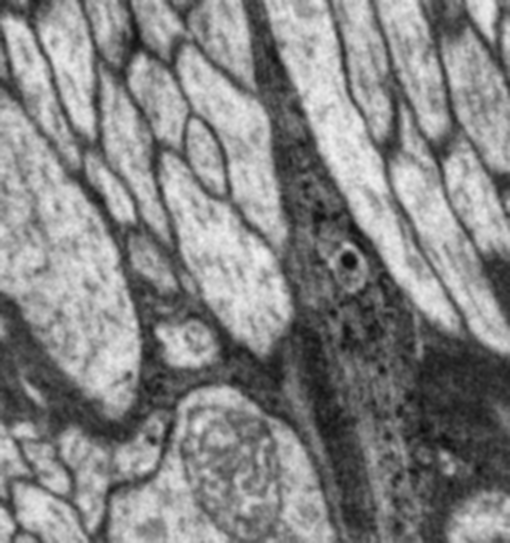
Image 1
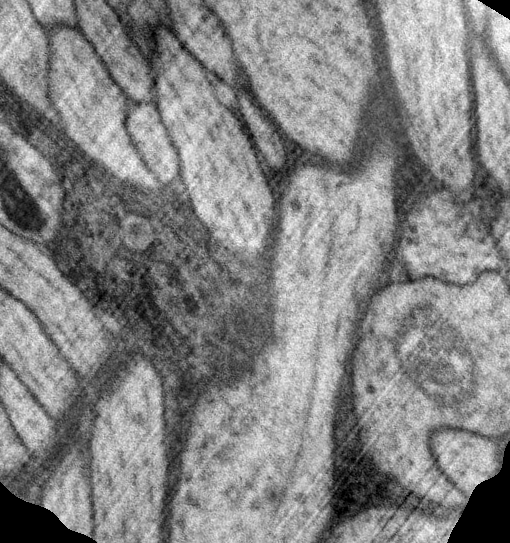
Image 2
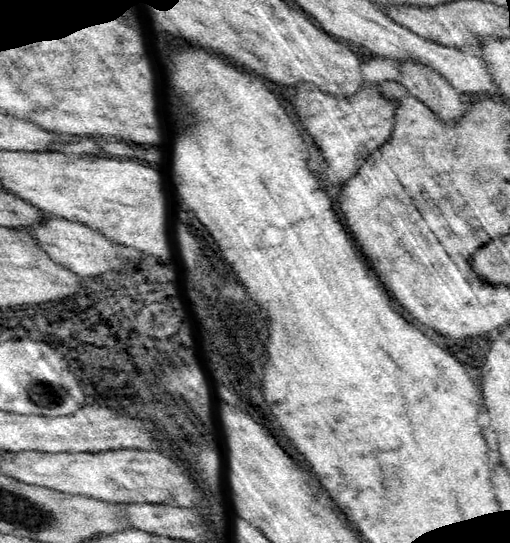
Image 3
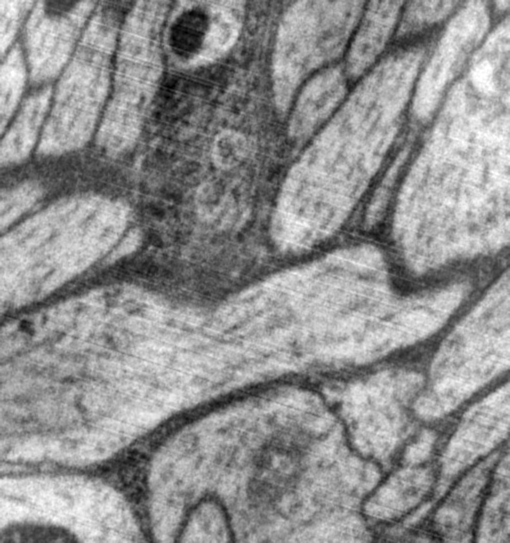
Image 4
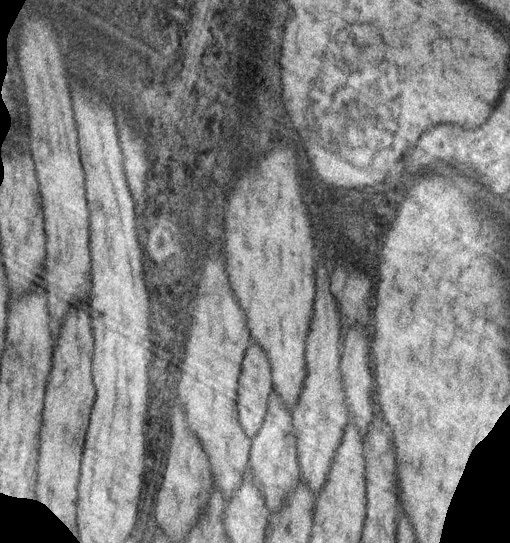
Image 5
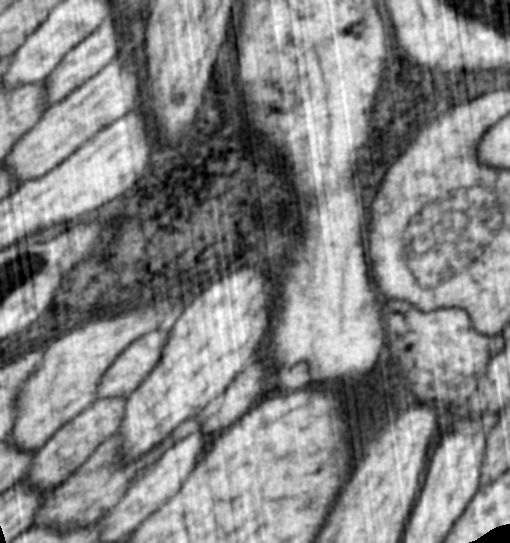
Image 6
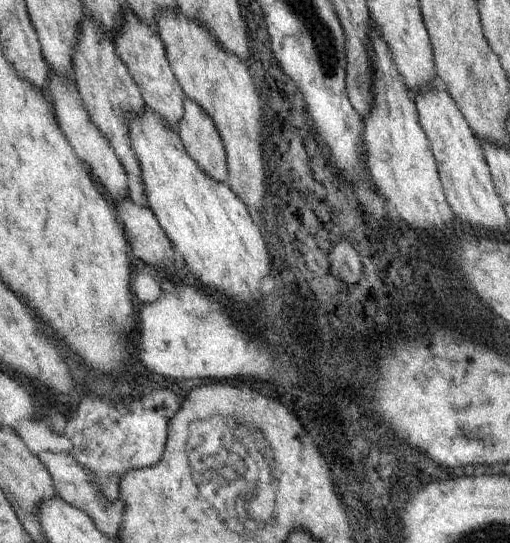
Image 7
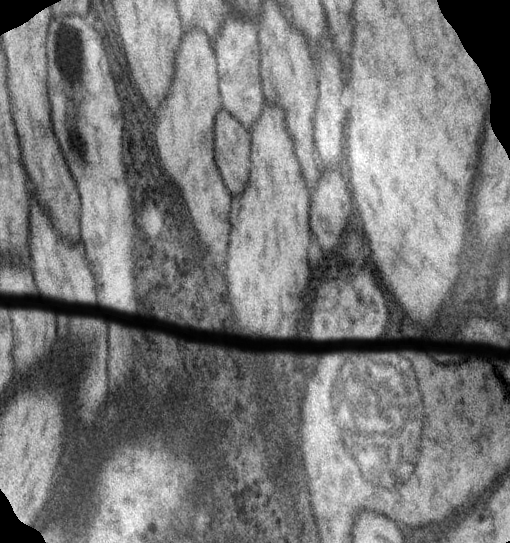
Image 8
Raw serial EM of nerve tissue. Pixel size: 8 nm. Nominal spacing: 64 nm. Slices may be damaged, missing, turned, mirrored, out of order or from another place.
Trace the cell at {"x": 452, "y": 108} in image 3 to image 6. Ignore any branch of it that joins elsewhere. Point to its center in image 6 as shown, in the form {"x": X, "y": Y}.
{"x": 507, "y": 375}

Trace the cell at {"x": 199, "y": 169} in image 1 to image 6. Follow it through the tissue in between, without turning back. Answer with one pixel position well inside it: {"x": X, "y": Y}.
{"x": 136, "y": 365}

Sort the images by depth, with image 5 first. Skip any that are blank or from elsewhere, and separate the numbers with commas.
5, 1, 8, 7, 6, 2, 4, 3

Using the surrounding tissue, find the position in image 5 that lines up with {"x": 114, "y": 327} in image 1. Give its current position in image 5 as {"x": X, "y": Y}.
{"x": 404, "y": 277}

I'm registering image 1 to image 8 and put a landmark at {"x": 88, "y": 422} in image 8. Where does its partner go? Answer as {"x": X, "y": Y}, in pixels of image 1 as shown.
{"x": 482, "y": 320}

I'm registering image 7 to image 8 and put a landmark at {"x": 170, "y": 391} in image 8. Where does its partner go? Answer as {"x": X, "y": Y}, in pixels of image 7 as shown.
{"x": 400, "y": 341}

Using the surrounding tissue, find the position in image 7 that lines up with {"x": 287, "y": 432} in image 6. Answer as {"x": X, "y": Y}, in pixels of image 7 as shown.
{"x": 91, "y": 256}

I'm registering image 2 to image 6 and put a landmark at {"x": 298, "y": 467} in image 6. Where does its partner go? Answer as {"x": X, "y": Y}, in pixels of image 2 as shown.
{"x": 347, "y": 93}

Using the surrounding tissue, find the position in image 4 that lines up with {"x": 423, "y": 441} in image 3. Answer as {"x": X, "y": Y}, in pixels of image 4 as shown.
{"x": 50, "y": 406}

